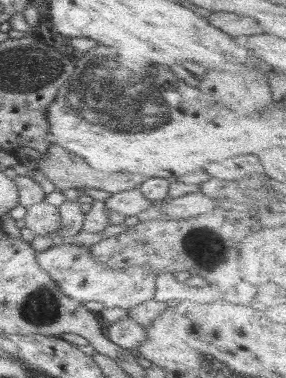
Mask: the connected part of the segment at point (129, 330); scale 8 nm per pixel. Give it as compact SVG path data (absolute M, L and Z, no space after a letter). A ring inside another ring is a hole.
M126 316L113 323L105 324L105 334L123 350L135 354L141 347L141 342L147 339L146 328L139 325L131 316Z

